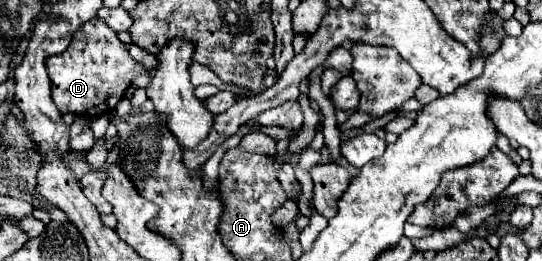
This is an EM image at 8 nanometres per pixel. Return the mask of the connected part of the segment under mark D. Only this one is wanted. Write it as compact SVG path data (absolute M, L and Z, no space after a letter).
M99 18L85 22L75 34L69 48L63 54L51 56L47 60L53 102L61 112L75 116L99 118L115 110L117 102L123 98L125 90L131 86L131 80L137 74L145 72L141 62L135 62L125 44L119 42L117 32L103 24Z

